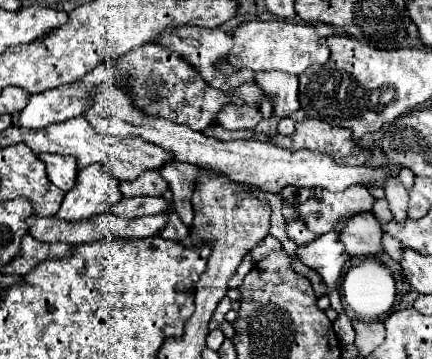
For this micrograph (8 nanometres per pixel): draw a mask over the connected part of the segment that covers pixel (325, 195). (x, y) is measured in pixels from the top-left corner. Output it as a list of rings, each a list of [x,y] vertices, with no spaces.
[[[363,185],[347,187],[341,193],[331,193],[325,189],[313,189],[313,195],[297,207],[301,221],[307,225],[309,231],[321,235],[331,231],[337,221],[345,219],[347,215],[355,215],[361,211],[373,209],[373,195]]]

